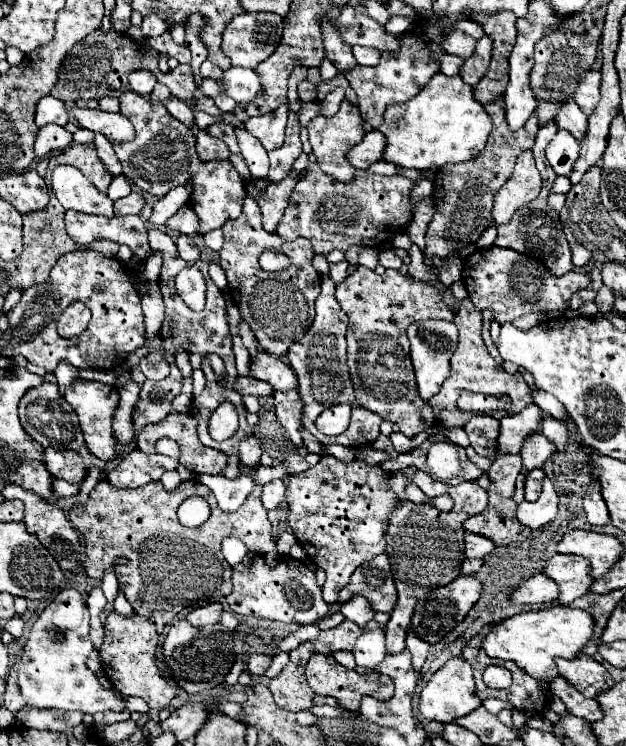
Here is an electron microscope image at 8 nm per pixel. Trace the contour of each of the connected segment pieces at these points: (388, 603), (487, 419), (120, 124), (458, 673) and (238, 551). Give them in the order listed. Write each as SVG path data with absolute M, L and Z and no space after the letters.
M382 553L368 563L362 563L354 573L350 583L340 591L340 603L346 603L354 593L362 593L374 611L390 613L396 605L396 587L392 579L392 569L388 555Z
M476 415L462 427L470 439L470 447L474 447L476 453L496 459L496 437L498 437L498 419L490 415Z
M70 107L70 115L82 129L90 129L94 133L102 133L108 141L132 141L134 127L132 123L120 113L104 113L100 109L80 109Z
M454 657L450 659L442 669L438 669L432 679L428 681L428 685L422 689L420 693L420 713L428 719L428 721L440 721L440 723L450 723L458 717L464 717L468 713L472 713L476 707L482 705L480 697L474 693L476 685L474 685L474 677L472 677L472 667L466 659L462 657Z
M226 537L226 539L222 539L222 555L224 555L224 559L230 565L240 563L246 557L246 553L248 553L248 549L246 549L246 545L238 537Z

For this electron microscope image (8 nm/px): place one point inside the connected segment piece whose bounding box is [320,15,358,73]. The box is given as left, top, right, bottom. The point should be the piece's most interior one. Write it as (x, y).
(336, 49)

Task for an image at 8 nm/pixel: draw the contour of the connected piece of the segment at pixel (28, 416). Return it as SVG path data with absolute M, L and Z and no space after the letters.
M42 383L34 389L30 389L22 401L20 401L20 423L22 427L26 429L26 433L42 443L44 447L56 447L56 449L72 449L76 451L78 455L82 455L84 459L84 465L88 471L91 467L98 467L100 471L106 471L106 463L100 461L98 457L92 457L86 449L86 443L84 443L84 435L80 431L80 423L78 423L78 415L72 411L72 407L66 403L66 399L58 393L58 387L56 383Z

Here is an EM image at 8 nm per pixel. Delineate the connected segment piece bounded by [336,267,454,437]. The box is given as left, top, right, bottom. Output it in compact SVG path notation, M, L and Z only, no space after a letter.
M358 267L346 277L346 281L336 285L336 299L350 319L346 331L346 363L354 383L356 403L378 413L382 419L400 425L400 431L406 437L414 437L434 425L436 419L432 407L424 403L416 391L406 329L418 319L452 321L454 313L444 303L442 295L434 287L412 279L410 275L402 275L392 269L384 275L376 275L374 271L366 271L366 267Z

